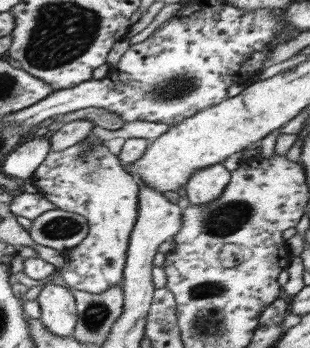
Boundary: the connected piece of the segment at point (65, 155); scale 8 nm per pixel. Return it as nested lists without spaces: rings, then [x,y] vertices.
[[[84,138],[61,151],[49,150],[45,159],[29,177],[36,187],[37,193],[42,194],[49,203],[53,203],[61,211],[81,215],[88,223],[88,234],[85,239],[75,247],[61,252],[64,262],[57,271],[60,273],[63,283],[66,283],[67,287],[71,287],[71,289],[96,294],[105,288],[119,286],[122,281],[128,237],[137,217],[138,184],[137,180],[125,171],[124,165],[119,165],[119,163],[118,157],[107,150],[103,141],[94,142]]]

